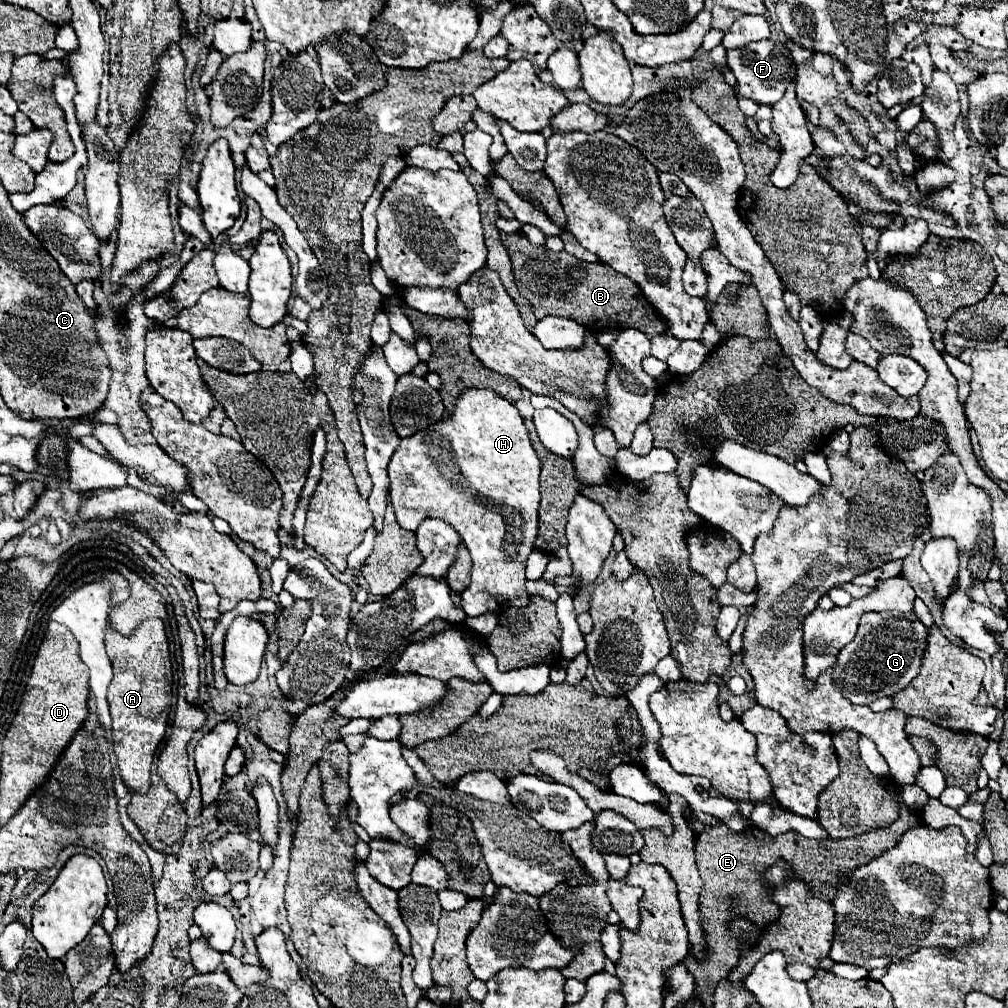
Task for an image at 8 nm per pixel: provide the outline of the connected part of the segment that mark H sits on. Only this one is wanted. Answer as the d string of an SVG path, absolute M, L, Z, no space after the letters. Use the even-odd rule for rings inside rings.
M469 388L461 394L461 398L457 400L457 406L455 406L455 412L453 416L437 422L435 426L429 426L427 430L421 430L409 438L403 438L399 448L395 450L395 454L391 456L391 462L389 462L389 480L391 480L391 488L389 488L389 494L393 492L393 508L395 508L395 516L397 516L397 522L401 528L405 530L417 530L419 524L429 516L429 518L439 518L447 524L451 524L463 544L469 548L471 552L471 558L473 558L473 572L471 572L471 584L467 590L463 590L461 598L463 598L463 610L467 616L479 616L479 614L485 614L485 612L501 612L509 606L527 606L529 604L529 594L525 592L525 562L527 562L527 556L533 552L533 544L535 544L535 538L537 538L537 532L539 532L539 458L529 442L529 434L527 434L527 428L523 424L523 418L519 416L517 408L513 402L497 396L491 388L483 388L483 390L477 390L477 388Z

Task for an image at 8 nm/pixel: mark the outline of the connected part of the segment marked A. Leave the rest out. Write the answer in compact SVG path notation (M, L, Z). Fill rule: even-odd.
M155 618L147 624L139 624L137 632L143 636L143 644L139 644L139 636L131 634L123 640L123 644L107 644L107 654L113 662L113 680L109 684L107 700L113 716L113 750L117 754L117 764L123 776L125 786L131 792L147 792L151 786L151 764L159 742L165 736L167 720L169 720L169 702L171 702L171 656L169 642L165 634L165 624Z

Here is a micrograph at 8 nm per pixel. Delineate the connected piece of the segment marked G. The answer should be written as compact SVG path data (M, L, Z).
M865 612L855 638L837 656L833 684L853 704L871 704L877 698L893 696L919 674L925 646L927 632L915 614L895 616L893 612Z

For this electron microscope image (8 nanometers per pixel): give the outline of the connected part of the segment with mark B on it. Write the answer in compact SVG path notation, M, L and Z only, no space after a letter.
M499 232L503 246L507 248L513 264L515 284L519 292L531 302L537 320L545 316L565 316L587 326L593 332L603 332L605 328L639 328L653 338L655 334L667 330L665 322L659 318L657 310L643 298L639 286L623 274L603 266L601 262L587 264L573 258L565 250L551 252L545 246L529 244L521 232Z

